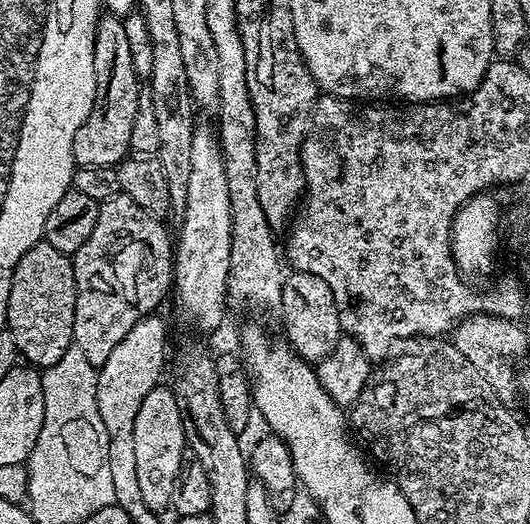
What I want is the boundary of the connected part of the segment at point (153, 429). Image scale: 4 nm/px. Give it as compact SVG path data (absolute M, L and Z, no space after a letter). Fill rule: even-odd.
M155 386L145 397L145 401L138 410L137 419L134 422L134 454L137 456L138 484L143 483L141 491L163 491L163 495L155 495L155 499L168 499L167 491L173 493L175 482L179 479L179 471L185 462L185 452L188 450L187 434L183 432L183 408L170 386Z

